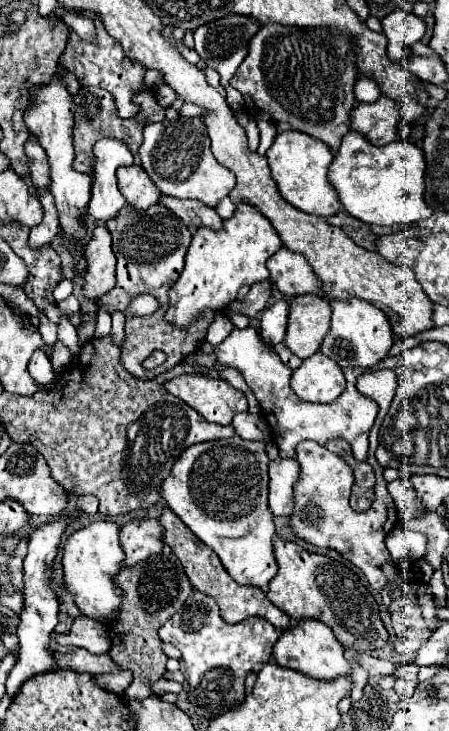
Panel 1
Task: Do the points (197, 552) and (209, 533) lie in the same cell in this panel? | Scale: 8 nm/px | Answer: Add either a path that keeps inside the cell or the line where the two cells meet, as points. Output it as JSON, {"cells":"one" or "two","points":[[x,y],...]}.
{"cells":"two","points":[[165,506],[170,508],[208,548],[211,548],[216,553],[226,572],[238,584],[261,588],[266,592]]}

